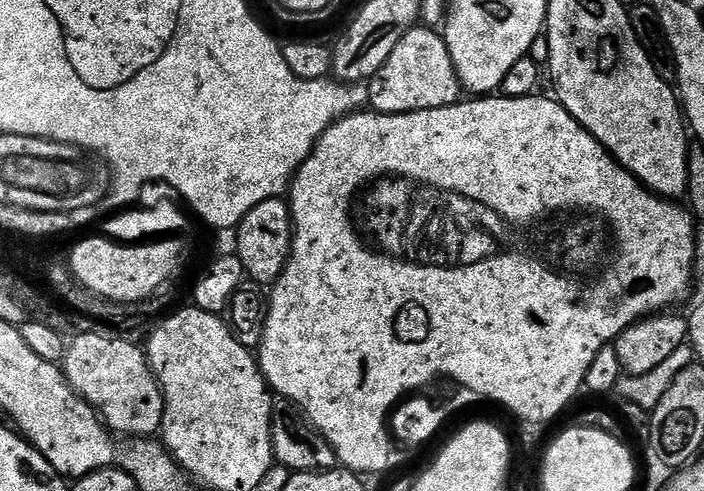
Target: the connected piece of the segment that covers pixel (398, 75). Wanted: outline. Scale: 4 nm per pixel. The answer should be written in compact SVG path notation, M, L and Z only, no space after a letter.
M413 26L398 42L390 58L382 65L378 73L380 89L374 92L374 108L377 112L417 112L419 108L441 108L458 104L462 99L460 75L456 73L454 62L448 53L448 42L439 31Z

